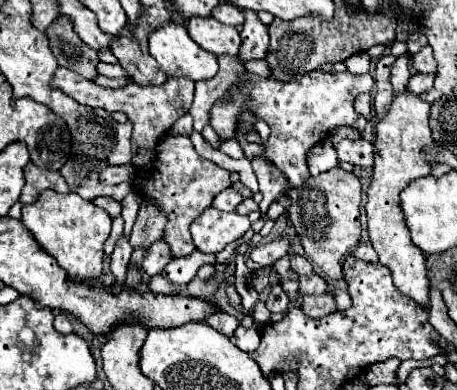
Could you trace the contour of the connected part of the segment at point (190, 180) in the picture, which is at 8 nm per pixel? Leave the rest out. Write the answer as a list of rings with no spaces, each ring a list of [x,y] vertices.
[[[165,136],[155,154],[155,166],[151,170],[139,170],[137,172],[137,182],[139,194],[153,198],[155,204],[163,208],[169,216],[169,224],[165,226],[165,240],[171,244],[173,256],[187,256],[195,250],[195,244],[189,234],[191,222],[203,214],[203,210],[211,208],[213,198],[231,186],[229,182],[229,172],[219,168],[217,164],[201,158],[197,150],[193,148],[189,136]]]

